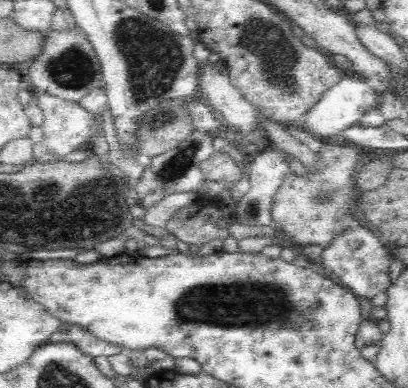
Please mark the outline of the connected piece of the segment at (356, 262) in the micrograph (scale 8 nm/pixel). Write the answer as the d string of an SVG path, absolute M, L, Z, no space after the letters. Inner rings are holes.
M356 226L348 229L324 247L320 256L320 264L324 271L334 274L338 278L340 286L344 286L358 298L372 300L376 294L386 293L392 284L388 271L390 249L386 248L381 240L378 240L364 227Z

